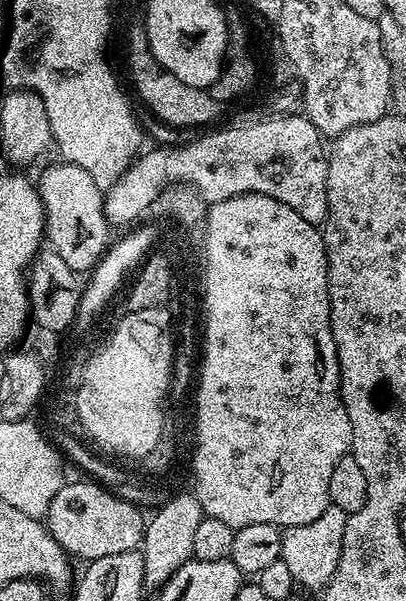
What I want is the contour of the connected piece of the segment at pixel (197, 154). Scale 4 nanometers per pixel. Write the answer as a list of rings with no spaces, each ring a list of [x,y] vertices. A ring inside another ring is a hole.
[[[269,116],[266,122],[229,126],[182,146],[146,149],[117,183],[104,191],[105,218],[113,228],[136,223],[137,213],[145,212],[170,188],[182,186],[202,194],[208,202],[213,198],[222,202],[240,194],[271,196],[287,208],[295,208],[312,226],[320,227],[327,216],[329,160],[324,144],[323,135],[308,118]]]

